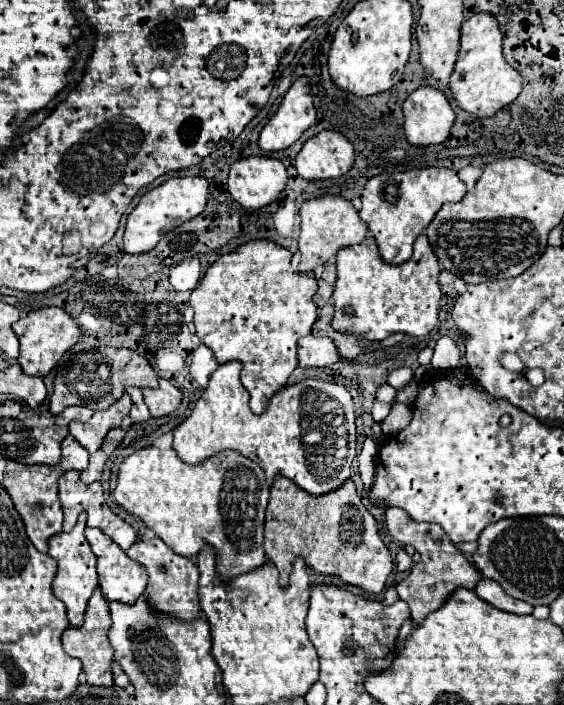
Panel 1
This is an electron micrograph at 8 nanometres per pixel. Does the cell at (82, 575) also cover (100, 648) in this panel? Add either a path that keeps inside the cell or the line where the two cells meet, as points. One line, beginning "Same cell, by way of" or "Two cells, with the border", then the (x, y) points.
Two cells, with the border (70, 624), (75, 627), (82, 625), (89, 599), (93, 596), (93, 593), (95, 592), (95, 589), (98, 586)

